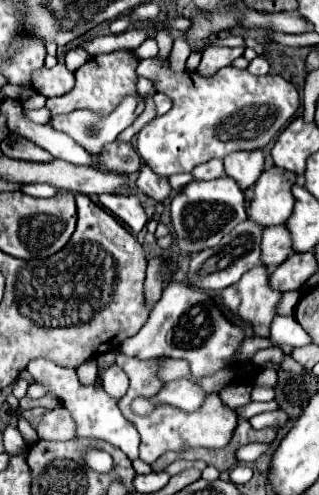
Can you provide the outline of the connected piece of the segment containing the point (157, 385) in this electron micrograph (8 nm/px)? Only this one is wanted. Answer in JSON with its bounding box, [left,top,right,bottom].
[117,353,163,421]

